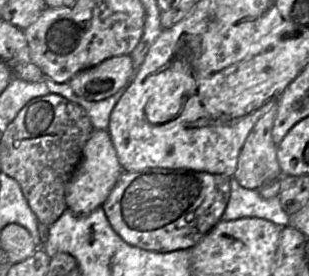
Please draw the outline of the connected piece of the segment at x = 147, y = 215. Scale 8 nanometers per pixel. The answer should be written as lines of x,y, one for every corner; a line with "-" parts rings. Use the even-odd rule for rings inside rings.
191,169
123,171
101,206
114,231
129,245
154,252
195,246
220,220
230,197
230,178

